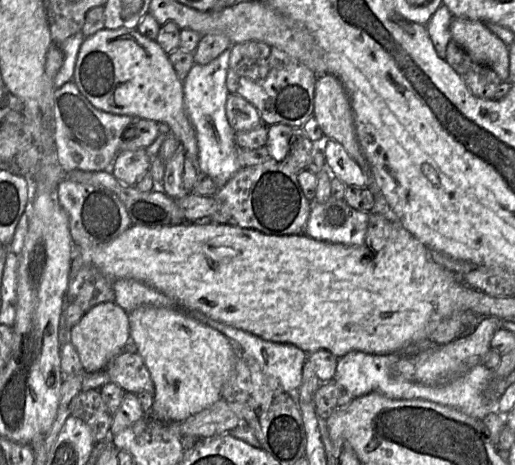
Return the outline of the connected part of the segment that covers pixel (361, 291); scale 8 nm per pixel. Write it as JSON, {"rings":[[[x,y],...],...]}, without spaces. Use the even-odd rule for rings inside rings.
{"rings":[[[331,74],[319,75],[316,80],[313,116],[315,117],[325,138],[333,139],[340,143],[349,156],[360,166],[362,171],[367,173],[368,188],[375,195],[376,210],[387,219],[390,225],[389,237],[381,250],[374,252],[365,244],[361,246],[350,246],[317,241],[304,234],[288,236],[267,235],[253,229],[212,223],[210,221],[201,221],[185,222],[180,225],[163,227],[131,225],[121,235],[108,244],[92,247],[75,247],[77,255],[82,258],[83,262],[97,267],[114,281],[118,279],[133,279],[162,292],[166,296],[173,299],[181,307],[180,310],[183,312],[199,311],[215,321],[219,321],[249,332],[264,340],[295,345],[307,354],[311,354],[319,350],[327,350],[338,359],[352,351],[361,351],[374,355],[387,355],[391,353],[414,355],[420,352],[425,347],[430,345],[430,333],[436,329],[438,324],[443,319],[458,316],[466,313],[467,311],[471,311],[472,288],[467,286],[462,281],[464,274],[454,273],[453,271],[450,271],[436,263],[431,256],[430,250],[403,227],[398,217],[390,209],[384,196],[378,189],[373,177],[371,176],[370,165],[357,141],[349,96],[340,80]]]}

